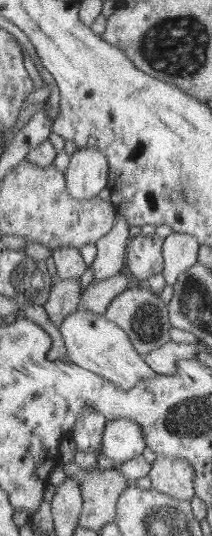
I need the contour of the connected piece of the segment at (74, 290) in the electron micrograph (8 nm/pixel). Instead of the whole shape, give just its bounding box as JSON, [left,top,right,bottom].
[43,278,84,328]

